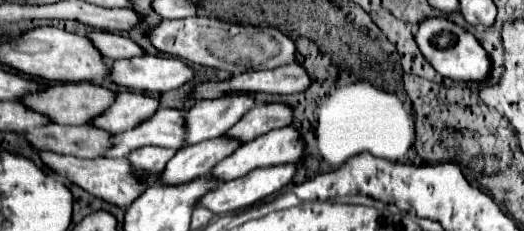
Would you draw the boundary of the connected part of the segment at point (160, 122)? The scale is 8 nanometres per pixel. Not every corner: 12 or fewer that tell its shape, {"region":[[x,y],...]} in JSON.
{"region":[[159,109],[149,121],[117,135],[107,157],[143,145],[181,149],[185,119]]}

